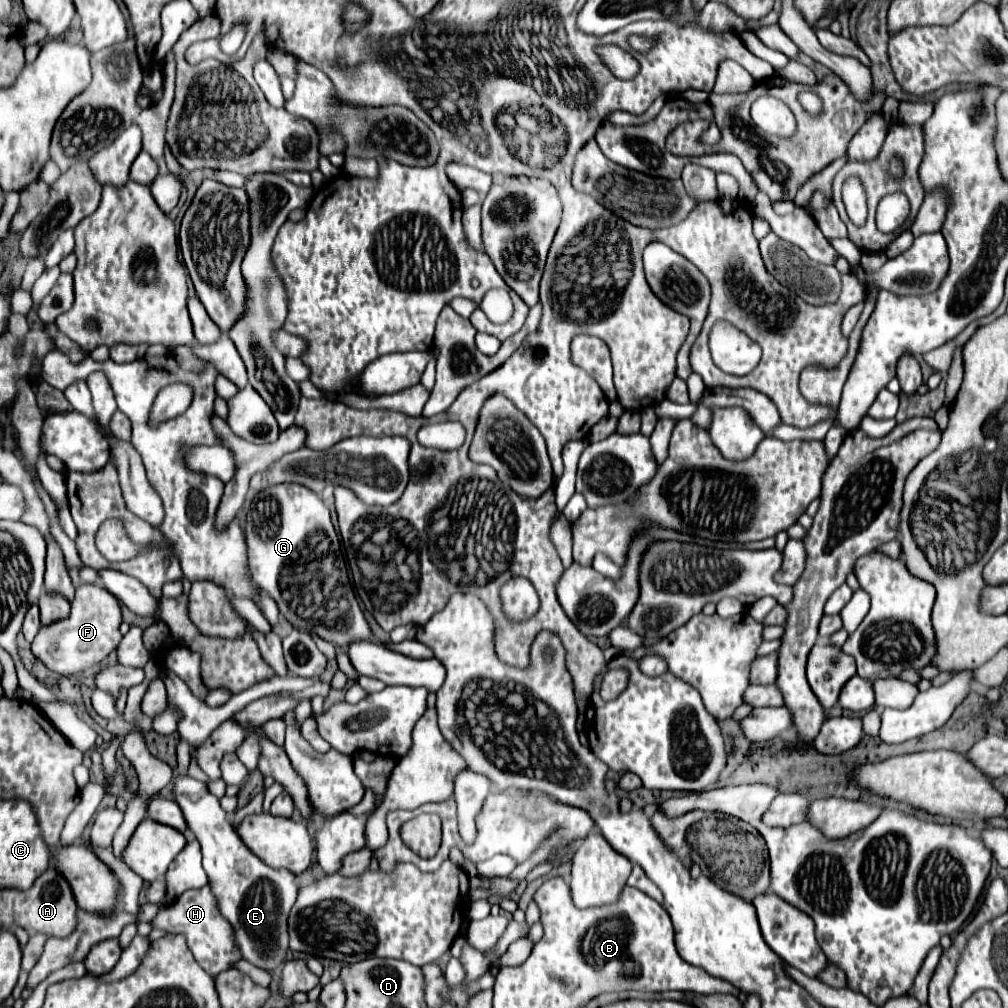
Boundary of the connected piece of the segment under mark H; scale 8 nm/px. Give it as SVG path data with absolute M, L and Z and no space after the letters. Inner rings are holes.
M200 888L200 890L188 890L180 898L176 898L172 904L166 904L150 922L152 928L164 930L168 934L184 934L190 952L198 960L198 964L210 974L218 976L220 972L232 968L236 960L240 960L240 952L234 946L232 940L232 926L224 922L224 918L218 916L216 912L216 902L212 898L210 888Z

